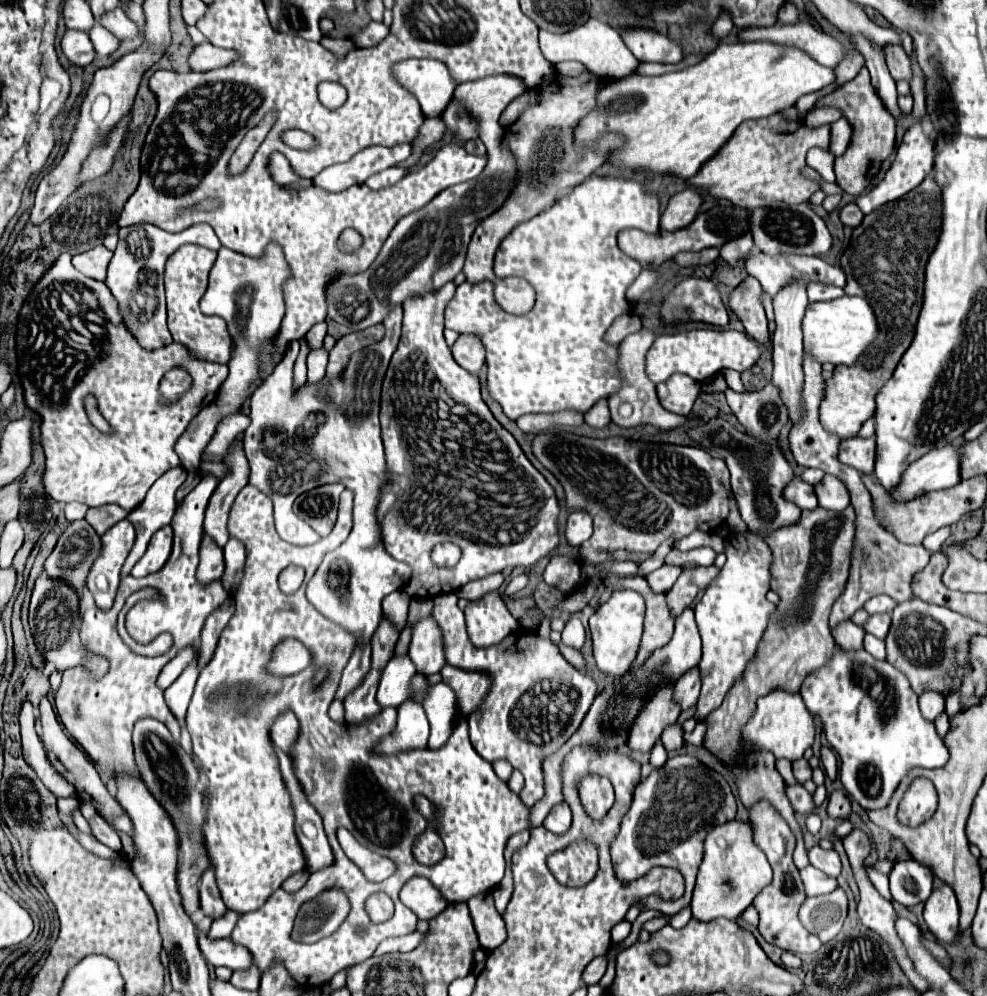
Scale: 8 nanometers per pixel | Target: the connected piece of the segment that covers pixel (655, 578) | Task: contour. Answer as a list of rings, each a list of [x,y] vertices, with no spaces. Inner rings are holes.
[[[662,565],[660,569],[656,569],[654,573],[652,573],[652,585],[654,585],[654,591],[658,593],[658,591],[668,591],[672,585],[674,585],[674,581],[678,579],[678,575],[680,575],[682,571],[680,571],[680,567],[676,567],[676,565]]]

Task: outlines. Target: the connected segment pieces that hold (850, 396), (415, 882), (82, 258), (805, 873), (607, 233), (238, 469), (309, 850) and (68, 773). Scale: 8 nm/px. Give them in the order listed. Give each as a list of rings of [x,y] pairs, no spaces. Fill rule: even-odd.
[[[926,177],[914,191],[910,191],[902,199],[892,201],[888,205],[882,205],[874,213],[866,215],[864,221],[852,233],[850,245],[842,255],[842,269],[848,277],[848,283],[846,283],[844,291],[846,291],[846,295],[864,297],[872,305],[872,309],[878,317],[878,323],[880,323],[880,335],[868,347],[868,351],[860,357],[862,361],[858,361],[852,367],[836,365],[832,379],[826,381],[826,397],[820,405],[820,421],[822,421],[824,429],[836,433],[840,439],[848,439],[848,437],[858,435],[862,423],[874,415],[876,393],[892,377],[898,361],[902,359],[902,355],[906,351],[906,347],[914,339],[914,327],[916,327],[916,319],[918,319],[918,313],[920,313],[920,307],[922,307],[924,267],[926,267],[926,259],[930,257],[930,253],[936,245],[936,239],[940,235],[940,223],[942,223],[940,189],[938,189],[938,185],[934,183],[932,177]]]
[[[424,877],[410,879],[400,891],[400,899],[410,907],[420,919],[434,919],[448,907],[448,901],[442,899],[440,891]]]
[[[98,245],[86,253],[80,253],[80,255],[74,255],[72,263],[78,271],[82,271],[84,275],[92,277],[92,279],[98,279],[98,281],[104,281],[106,279],[106,271],[108,271],[108,263],[112,259],[112,251],[108,251],[104,245]]]
[[[812,865],[804,867],[800,871],[800,875],[802,875],[808,897],[824,895],[824,893],[830,893],[830,891],[834,891],[838,887],[838,881],[834,877],[828,877],[822,871],[816,871],[816,867],[812,867]]]
[[[592,175],[580,183],[570,195],[556,201],[550,209],[534,219],[518,225],[498,247],[494,259],[496,277],[516,275],[532,283],[536,289],[536,305],[528,315],[508,315],[492,297],[492,283],[458,285],[454,299],[446,307],[446,327],[459,334],[476,335],[484,341],[488,365],[488,393],[500,403],[506,417],[516,421],[528,413],[558,413],[576,411],[588,413],[600,399],[616,395],[624,383],[618,369],[618,345],[604,341],[604,331],[614,319],[632,313],[632,303],[626,299],[628,285],[640,275],[642,267],[616,245],[618,231],[636,227],[646,233],[656,233],[660,221],[660,199],[656,193],[644,191],[642,183],[626,177]]]
[[[234,447],[234,451],[224,461],[230,465],[230,473],[218,483],[216,491],[212,493],[212,499],[206,509],[204,519],[204,533],[214,539],[218,547],[224,547],[230,539],[228,535],[228,513],[232,509],[232,503],[240,489],[248,483],[248,461],[244,457],[242,447]]]
[[[278,755],[278,761],[280,761],[282,777],[286,781],[286,787],[290,791],[290,797],[292,797],[292,803],[296,809],[296,835],[298,835],[298,841],[308,857],[306,869],[310,873],[320,871],[320,869],[334,863],[334,855],[332,855],[330,843],[326,839],[320,813],[308,803],[308,799],[300,787],[300,781],[296,779],[290,757]]]
[[[42,699],[40,701],[40,725],[42,725],[42,731],[40,731],[40,739],[44,743],[44,749],[46,749],[46,759],[48,763],[66,779],[70,781],[74,787],[76,787],[76,793],[82,801],[88,801],[96,807],[96,811],[112,825],[112,819],[116,819],[116,815],[122,815],[122,807],[116,803],[116,799],[108,793],[106,785],[102,787],[102,779],[96,771],[96,767],[92,765],[92,761],[84,755],[84,751],[80,751],[74,741],[70,741],[62,729],[62,725],[58,723],[56,719],[56,713],[54,713],[54,707],[50,705],[48,699]]]

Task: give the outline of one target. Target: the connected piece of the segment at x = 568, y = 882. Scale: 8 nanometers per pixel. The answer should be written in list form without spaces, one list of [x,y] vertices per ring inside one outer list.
[[[578,841],[548,857],[548,869],[566,887],[584,887],[597,873],[597,849],[592,843]]]

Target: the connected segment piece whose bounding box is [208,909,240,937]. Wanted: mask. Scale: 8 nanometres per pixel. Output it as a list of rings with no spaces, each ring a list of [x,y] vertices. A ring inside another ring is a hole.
[[[228,909],[224,917],[220,917],[220,919],[214,921],[214,925],[210,927],[210,933],[208,933],[208,935],[210,935],[210,937],[228,937],[228,935],[232,933],[232,929],[236,927],[238,917],[240,917],[240,913]]]

